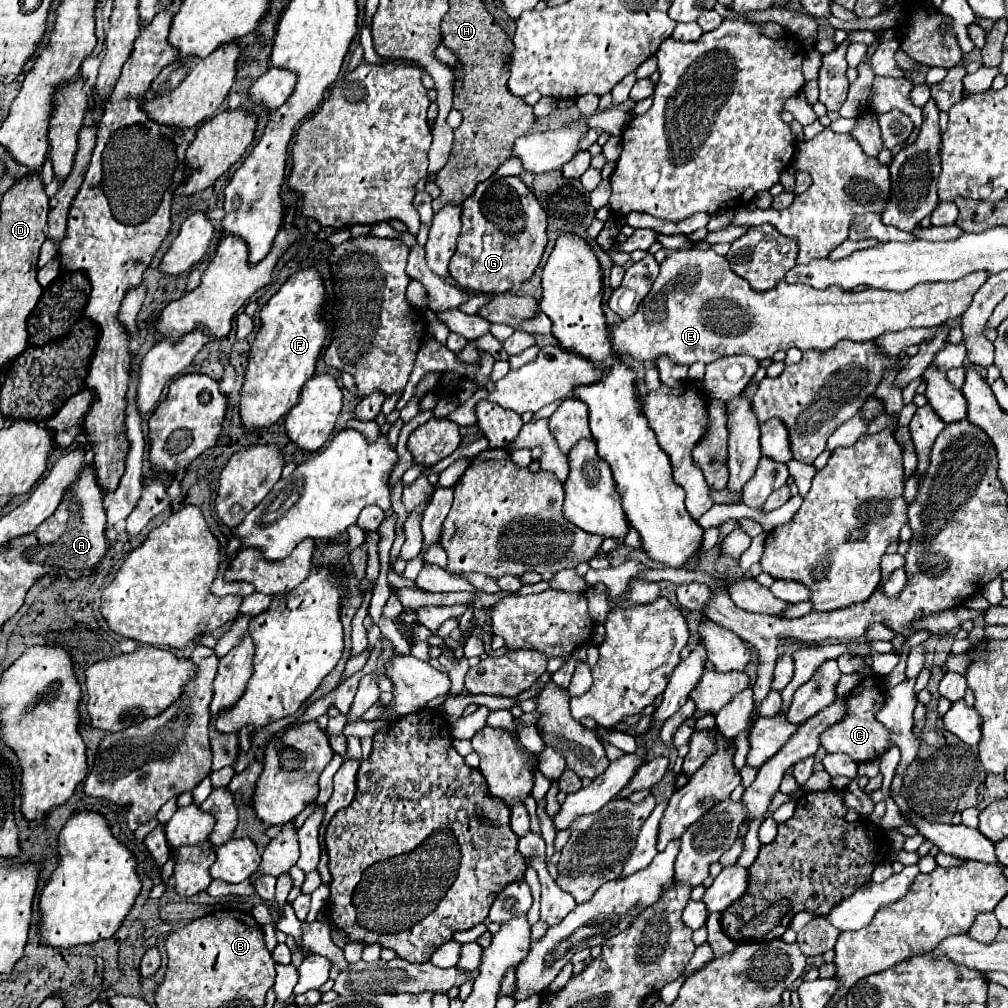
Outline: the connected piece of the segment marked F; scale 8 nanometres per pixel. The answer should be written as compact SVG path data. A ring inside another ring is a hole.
M308 267L308 269L294 273L260 311L262 327L256 333L256 339L254 339L254 345L250 351L250 363L246 369L246 381L244 381L242 393L240 393L242 395L240 417L242 417L242 423L246 425L246 429L270 427L272 423L276 423L282 415L286 415L298 403L300 389L314 375L316 361L318 361L318 357L324 349L324 343L326 343L328 327L326 327L326 321L322 317L324 299L326 299L324 279L316 267Z

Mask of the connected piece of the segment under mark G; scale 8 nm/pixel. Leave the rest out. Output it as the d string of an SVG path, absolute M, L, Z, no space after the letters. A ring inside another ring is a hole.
M492 175L484 183L476 187L472 197L462 203L462 215L460 215L462 227L458 235L458 247L456 253L450 259L450 275L462 289L472 289L476 293L506 293L512 291L514 285L526 283L546 249L546 227L548 227L548 215L544 207L540 207L540 201L532 193L530 187L520 177L498 177Z

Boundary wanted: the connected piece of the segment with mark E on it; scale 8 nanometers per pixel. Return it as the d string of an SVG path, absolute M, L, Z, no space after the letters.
M680 249L680 251L674 251L672 255L668 255L668 257L660 263L660 275L658 275L656 281L652 283L648 295L642 299L638 311L636 311L632 317L628 317L628 319L620 319L620 323L608 325L608 337L610 337L610 343L612 343L612 355L614 355L616 359L630 357L630 359L634 359L634 361L638 361L638 363L648 363L648 365L656 363L656 359L660 359L660 357L668 357L672 363L678 363L678 365L692 365L692 363L696 363L696 361L712 363L712 361L722 359L722 357L726 357L726 355L750 355L750 357L762 361L762 359L772 357L772 355L774 355L776 351L780 351L780 349L782 349L782 351L788 351L790 347L798 347L798 349L802 349L802 351L806 351L806 349L820 349L820 351L824 351L824 349L836 345L840 339L868 341L868 339L876 339L876 337L880 337L882 333L888 333L888 331L902 331L902 329L910 329L910 327L934 327L934 325L940 325L940 323L944 323L946 319L964 315L964 311L968 309L968 303L972 301L972 295L986 283L988 277L990 277L988 271L974 271L974 273L966 275L966 277L960 279L960 281L948 281L948 283L920 283L920 285L916 285L916 287L912 287L912 289L908 289L908 291L902 291L902 293L898 293L898 291L884 291L884 289L872 289L872 287L870 287L870 289L864 289L864 291L846 291L846 289L842 289L842 287L828 287L828 289L820 291L820 289L814 289L814 287L810 287L810 285L790 285L790 283L786 283L786 281L780 281L774 289L758 293L758 291L750 289L750 285L730 269L728 259L722 257L722 255L718 255L716 251L712 251L712 249L706 249L706 251L698 251L698 249Z

